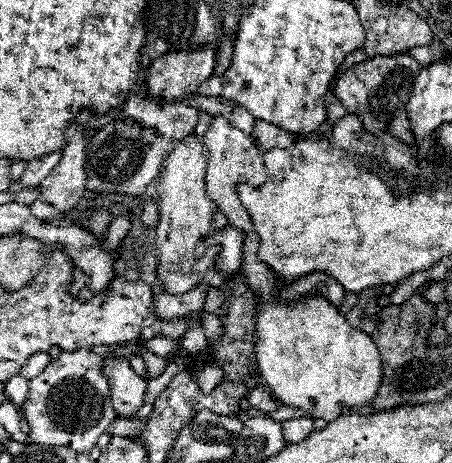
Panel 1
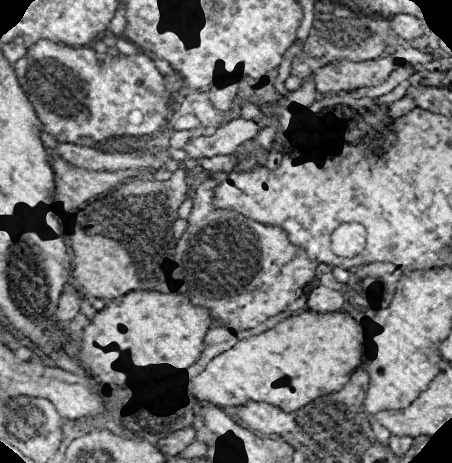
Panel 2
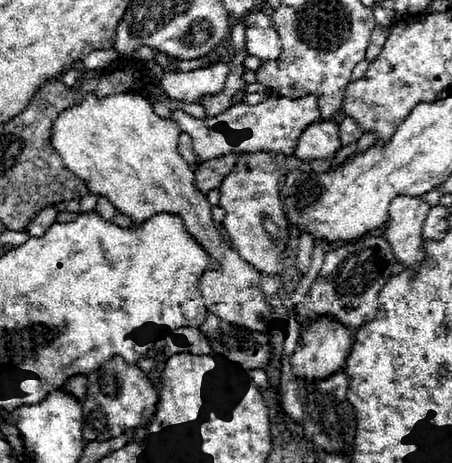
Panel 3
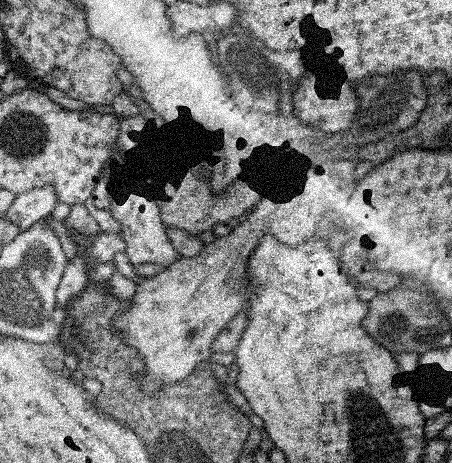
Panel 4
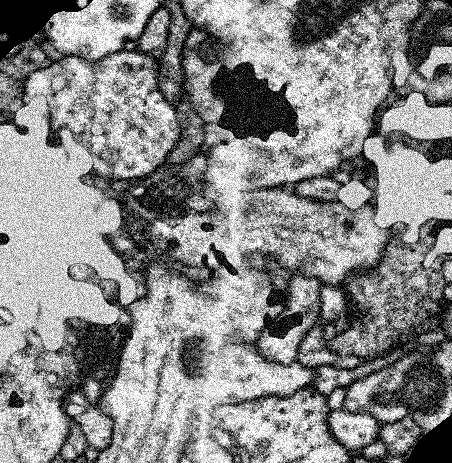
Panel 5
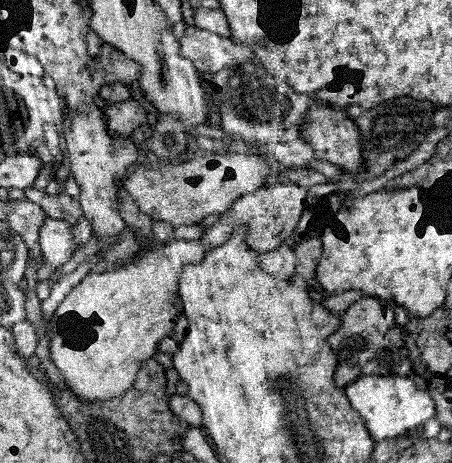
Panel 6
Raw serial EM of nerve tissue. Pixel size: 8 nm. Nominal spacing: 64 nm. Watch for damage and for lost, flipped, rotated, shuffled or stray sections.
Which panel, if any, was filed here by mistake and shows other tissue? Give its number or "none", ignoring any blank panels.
2

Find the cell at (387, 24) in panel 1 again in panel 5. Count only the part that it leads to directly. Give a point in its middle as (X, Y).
(154, 40)

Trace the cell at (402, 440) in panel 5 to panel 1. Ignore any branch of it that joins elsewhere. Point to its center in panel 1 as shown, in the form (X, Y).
(121, 456)

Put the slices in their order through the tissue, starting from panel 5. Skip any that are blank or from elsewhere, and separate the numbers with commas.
5, 4, 3, 6, 1

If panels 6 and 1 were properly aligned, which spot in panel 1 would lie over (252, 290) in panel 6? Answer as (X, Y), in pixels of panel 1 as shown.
(302, 197)

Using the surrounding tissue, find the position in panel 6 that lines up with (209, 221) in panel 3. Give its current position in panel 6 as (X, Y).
(191, 241)

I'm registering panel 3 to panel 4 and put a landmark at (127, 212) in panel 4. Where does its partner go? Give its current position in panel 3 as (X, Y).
(240, 123)

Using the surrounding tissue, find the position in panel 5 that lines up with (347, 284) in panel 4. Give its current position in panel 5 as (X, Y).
(213, 149)

